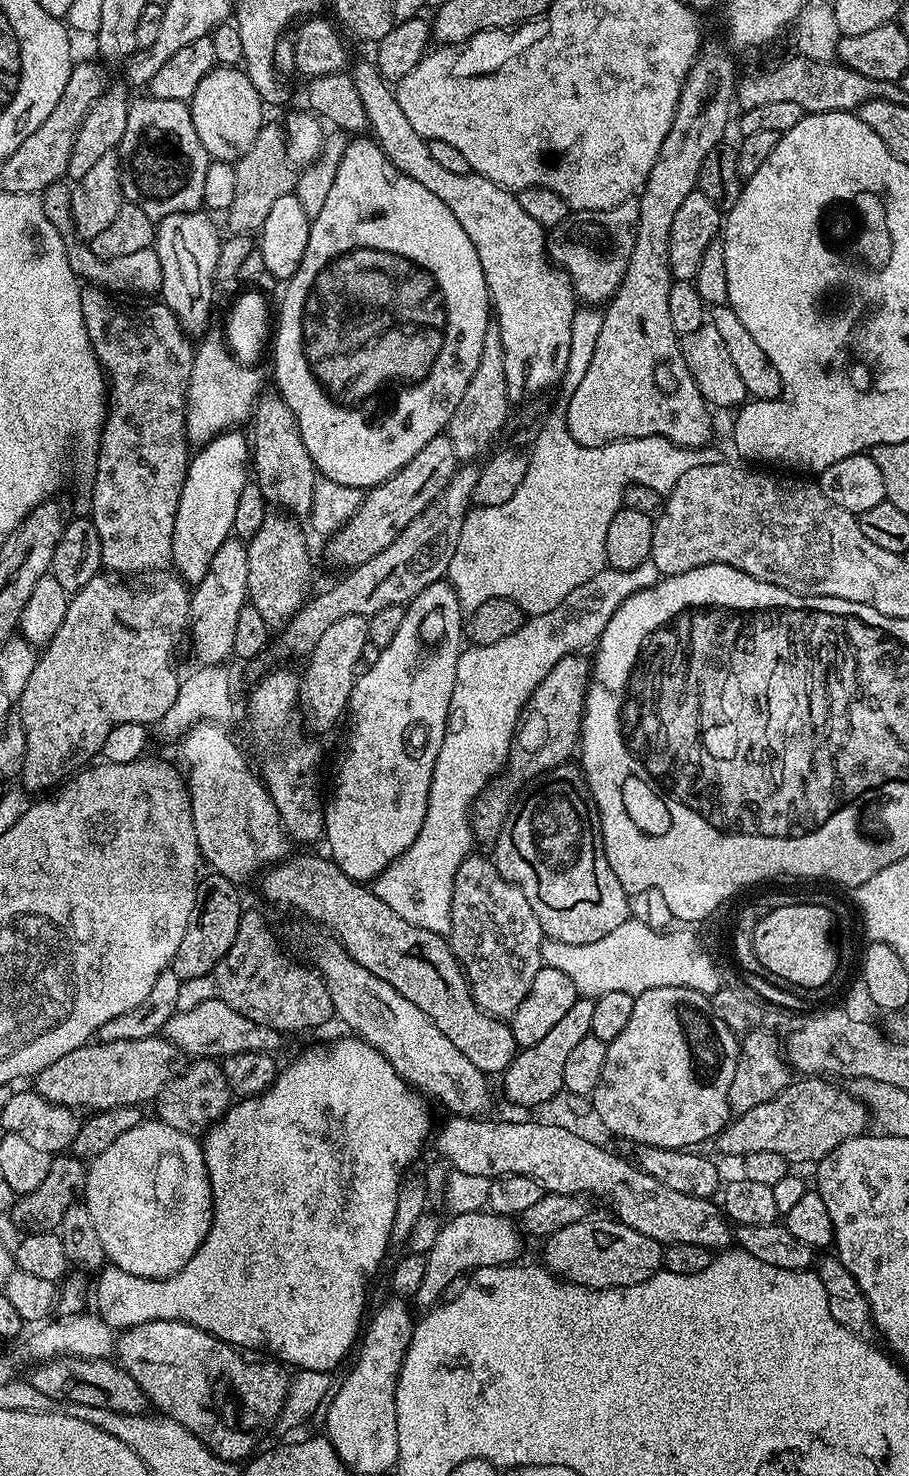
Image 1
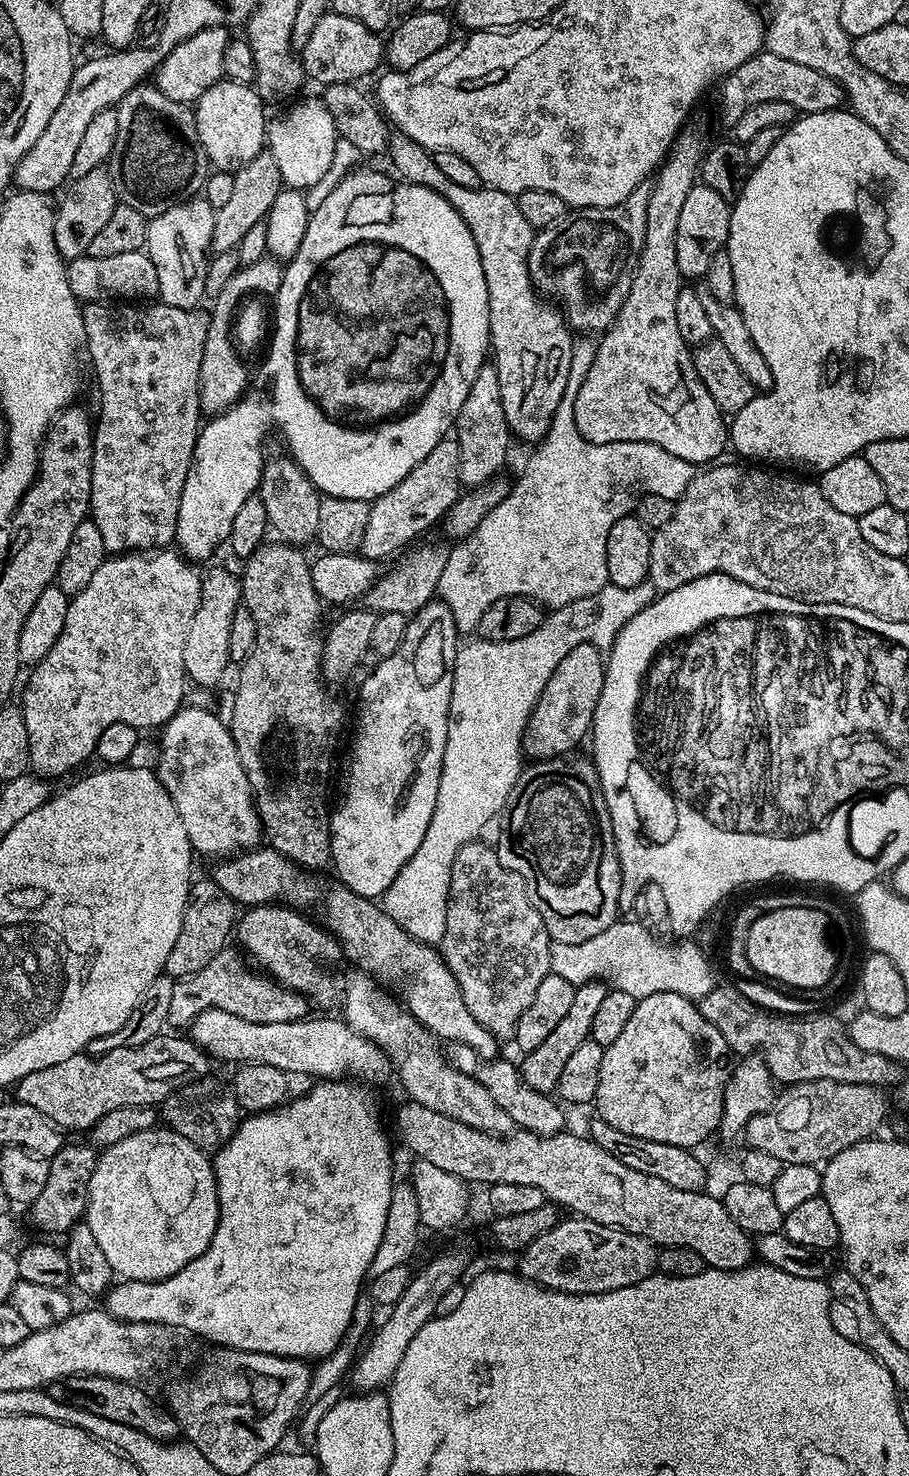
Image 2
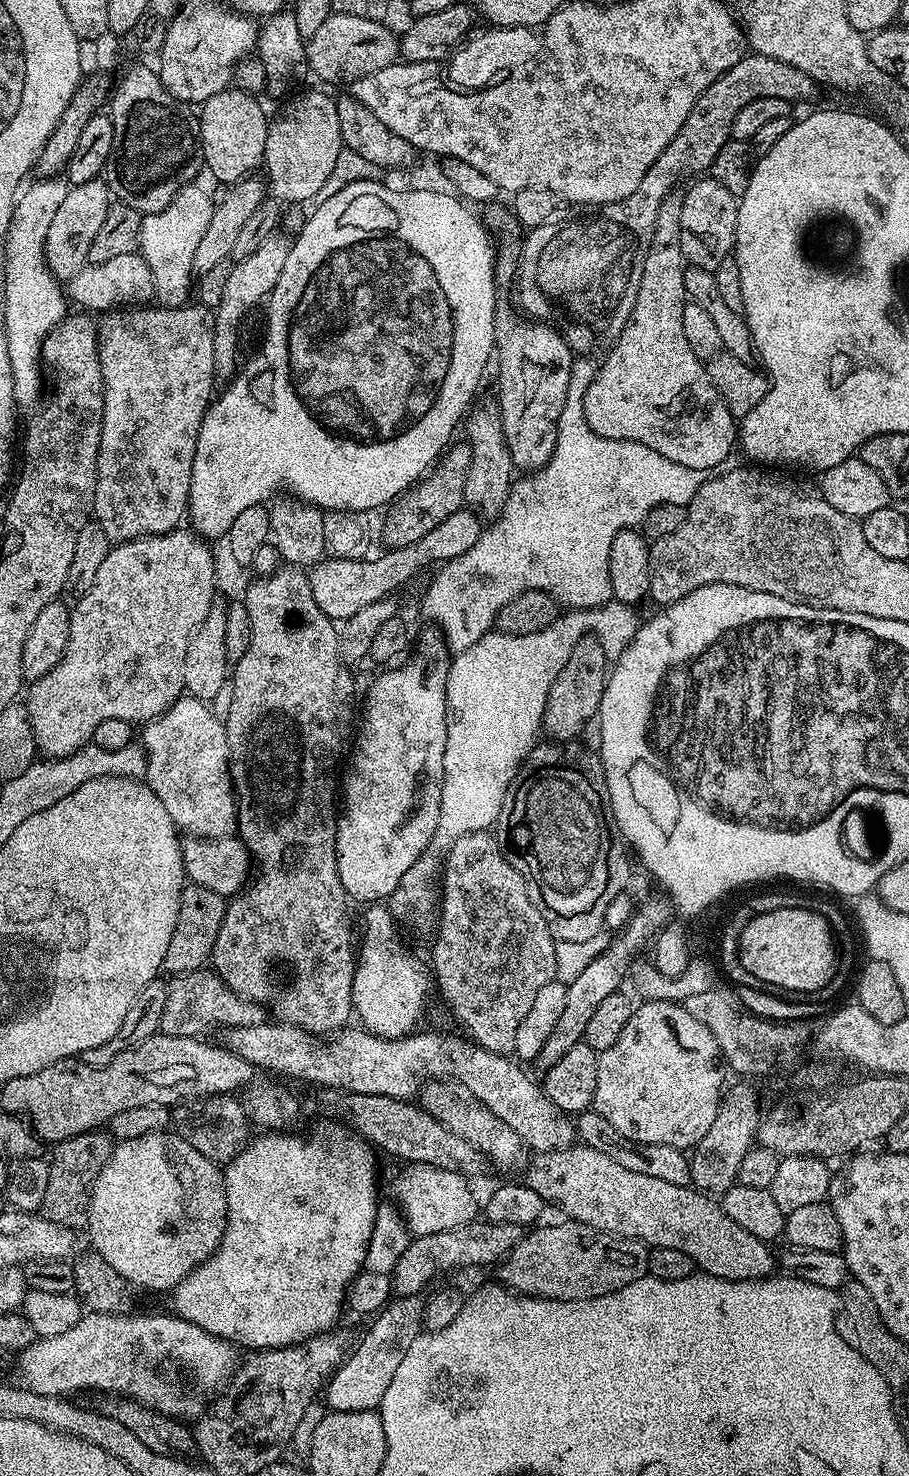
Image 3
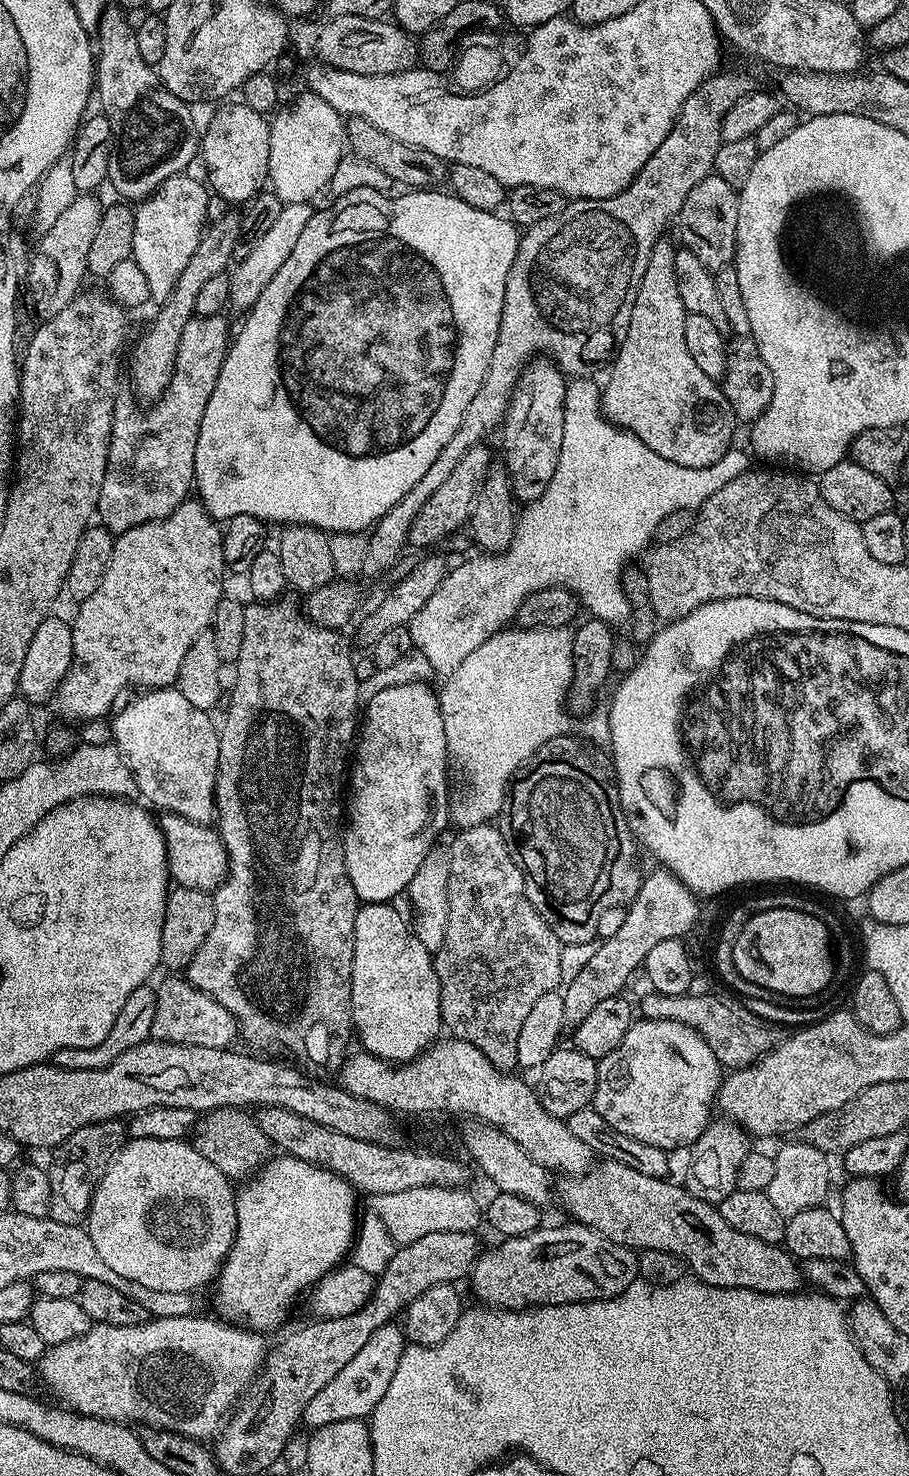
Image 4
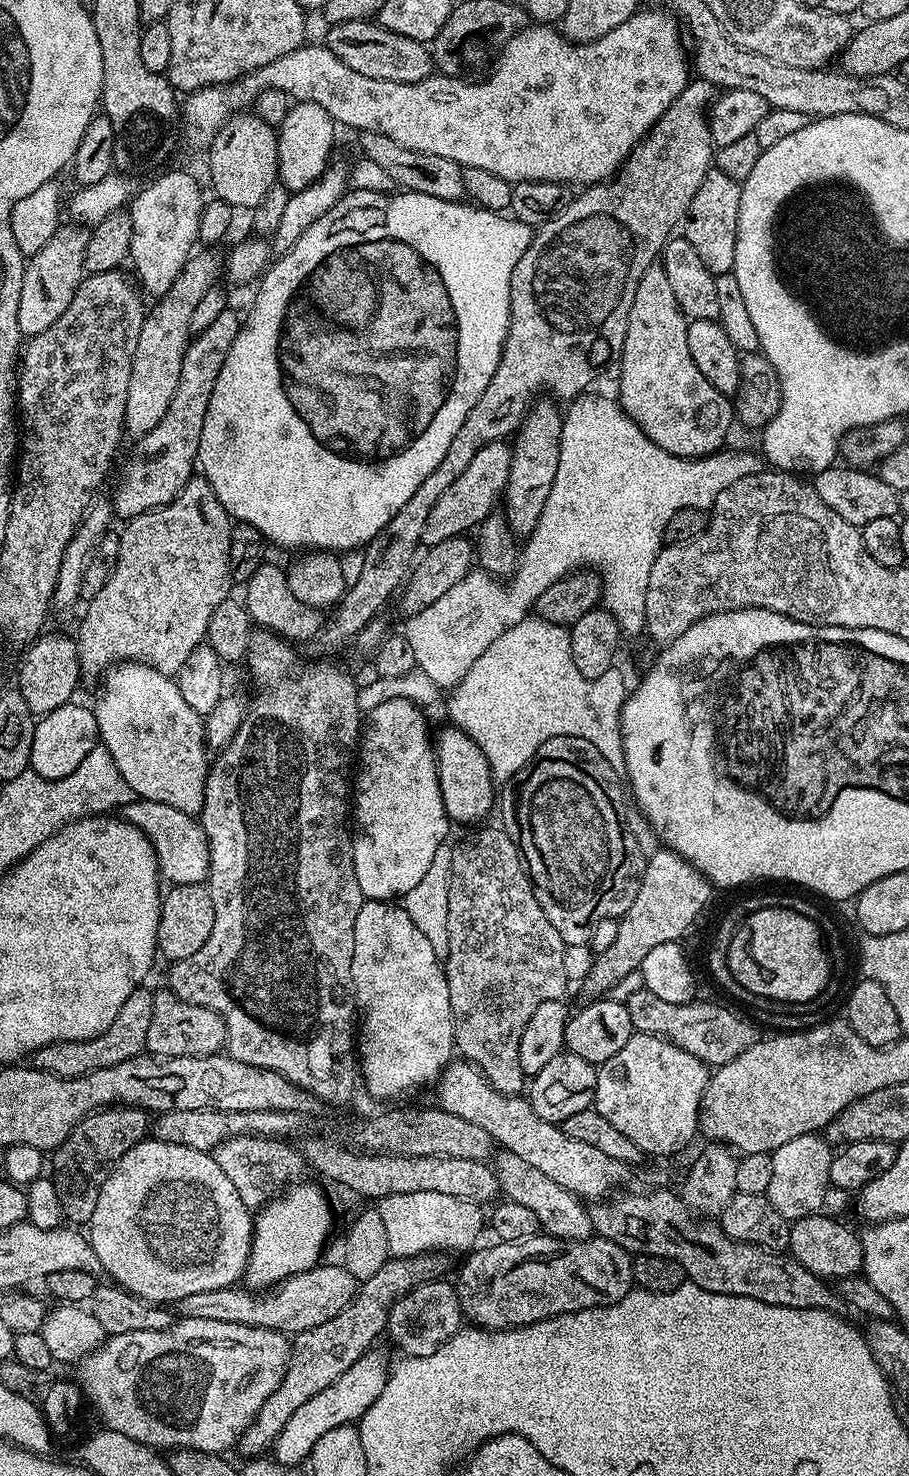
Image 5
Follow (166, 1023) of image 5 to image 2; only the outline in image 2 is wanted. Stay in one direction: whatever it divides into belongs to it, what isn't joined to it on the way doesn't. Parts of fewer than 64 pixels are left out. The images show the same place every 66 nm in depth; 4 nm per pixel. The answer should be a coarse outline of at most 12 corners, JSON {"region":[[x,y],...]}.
{"region":[[239,951],[176,980],[168,1015],[187,1029],[207,1008],[294,1022],[305,997],[255,976]]}

